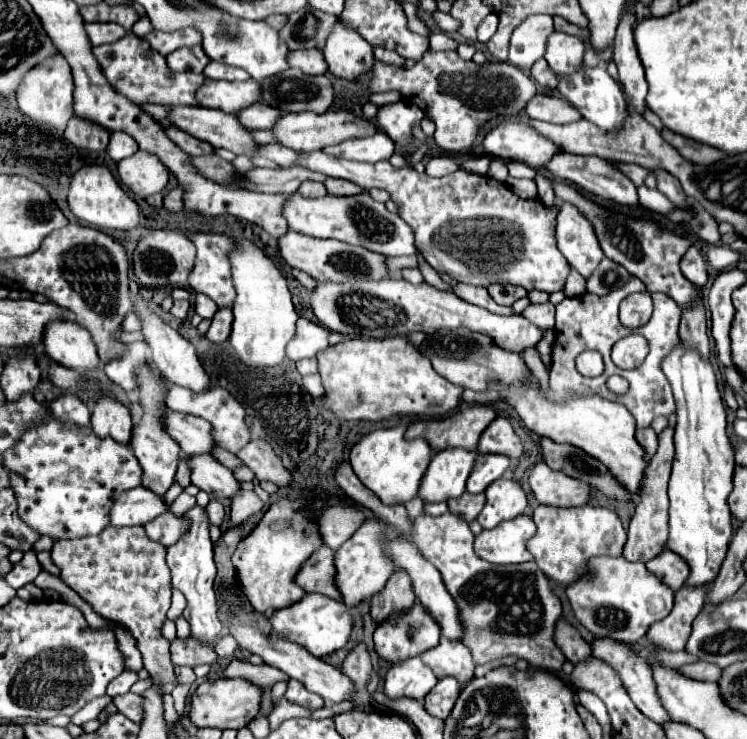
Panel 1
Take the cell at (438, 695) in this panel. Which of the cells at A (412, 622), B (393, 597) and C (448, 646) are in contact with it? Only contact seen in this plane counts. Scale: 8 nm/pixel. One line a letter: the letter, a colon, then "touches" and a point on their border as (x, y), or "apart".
A: apart
B: apart
C: touches (453, 677)

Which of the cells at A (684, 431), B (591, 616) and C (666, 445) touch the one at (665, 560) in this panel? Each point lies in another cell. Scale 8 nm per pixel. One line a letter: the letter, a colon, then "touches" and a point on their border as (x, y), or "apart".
A: touches (681, 559)
B: touches (659, 577)
C: touches (656, 555)

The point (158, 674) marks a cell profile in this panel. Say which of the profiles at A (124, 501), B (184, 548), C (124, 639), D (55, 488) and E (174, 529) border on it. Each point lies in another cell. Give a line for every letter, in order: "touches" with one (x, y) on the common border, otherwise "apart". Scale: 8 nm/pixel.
A: touches (124, 527)
B: touches (168, 567)
C: touches (135, 642)
D: touches (81, 537)
E: touches (152, 540)

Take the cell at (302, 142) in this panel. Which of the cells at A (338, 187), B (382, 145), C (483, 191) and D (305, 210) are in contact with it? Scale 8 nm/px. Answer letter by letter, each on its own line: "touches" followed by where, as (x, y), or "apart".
A: apart
B: touches (350, 138)
C: touches (311, 149)
D: apart

